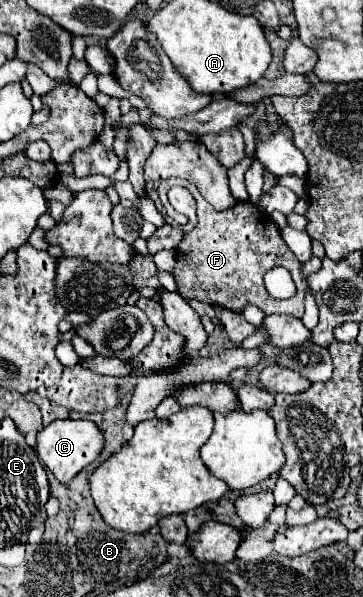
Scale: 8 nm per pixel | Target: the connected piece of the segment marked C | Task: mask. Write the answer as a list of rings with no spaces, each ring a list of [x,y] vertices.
[[[57,419],[37,433],[37,453],[43,465],[57,477],[57,481],[71,481],[81,469],[93,463],[105,447],[101,429],[89,419]]]

